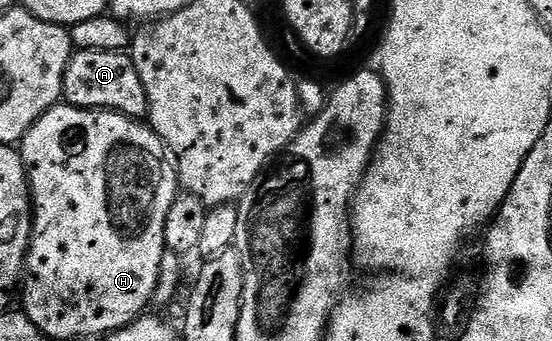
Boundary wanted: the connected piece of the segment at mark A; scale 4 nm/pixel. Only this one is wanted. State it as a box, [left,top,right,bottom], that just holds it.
[62,50,148,120]

